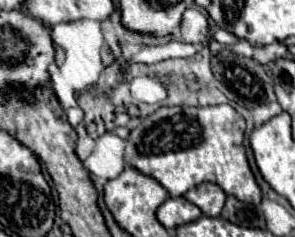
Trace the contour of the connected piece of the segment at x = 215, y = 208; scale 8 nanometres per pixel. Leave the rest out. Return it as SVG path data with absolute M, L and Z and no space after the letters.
M203 182L195 188L191 188L185 194L185 198L189 202L193 202L195 206L199 206L205 216L219 216L221 208L225 204L225 192L213 182Z

